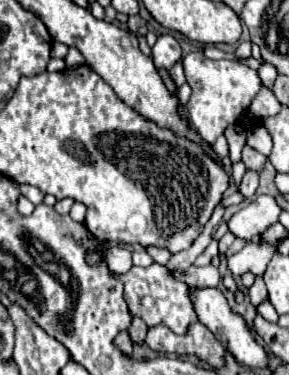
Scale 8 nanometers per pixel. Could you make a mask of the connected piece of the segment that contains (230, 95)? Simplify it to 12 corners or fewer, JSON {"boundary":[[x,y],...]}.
{"boundary":[[209,60],[183,66],[189,122],[213,144],[259,92],[255,70]]}

